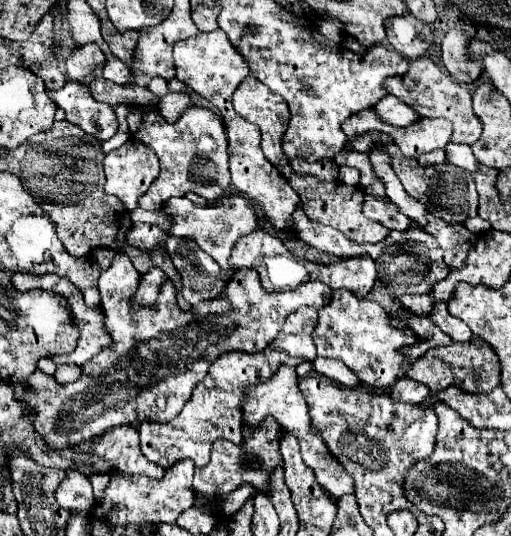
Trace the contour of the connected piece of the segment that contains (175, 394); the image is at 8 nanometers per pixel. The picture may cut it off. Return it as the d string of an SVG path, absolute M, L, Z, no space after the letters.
M118 250L112 266L100 274L98 282L98 290L102 294L102 308L106 316L106 328L112 338L112 344L80 366L82 374L76 382L58 384L58 380L52 374L36 370L36 374L32 374L22 386L20 384L16 386L16 398L24 400L28 406L36 410L34 426L54 448L80 444L84 440L100 436L102 432L118 424L130 424L138 428L140 422L144 420L170 422L172 418L176 418L176 414L180 414L180 410L184 408L184 404L192 394L192 388L206 376L208 366L216 358L220 358L224 352L230 350L264 350L276 338L288 314L292 314L302 306L322 308L332 298L332 290L319 281L302 284L292 292L266 292L256 276L258 274L252 270L234 272L224 290L220 292L220 296L204 300L192 306L188 312L178 308L176 298L170 298L170 280L166 280L160 286L158 300L152 308L132 310L132 296L138 290L140 274L132 266L128 254Z

